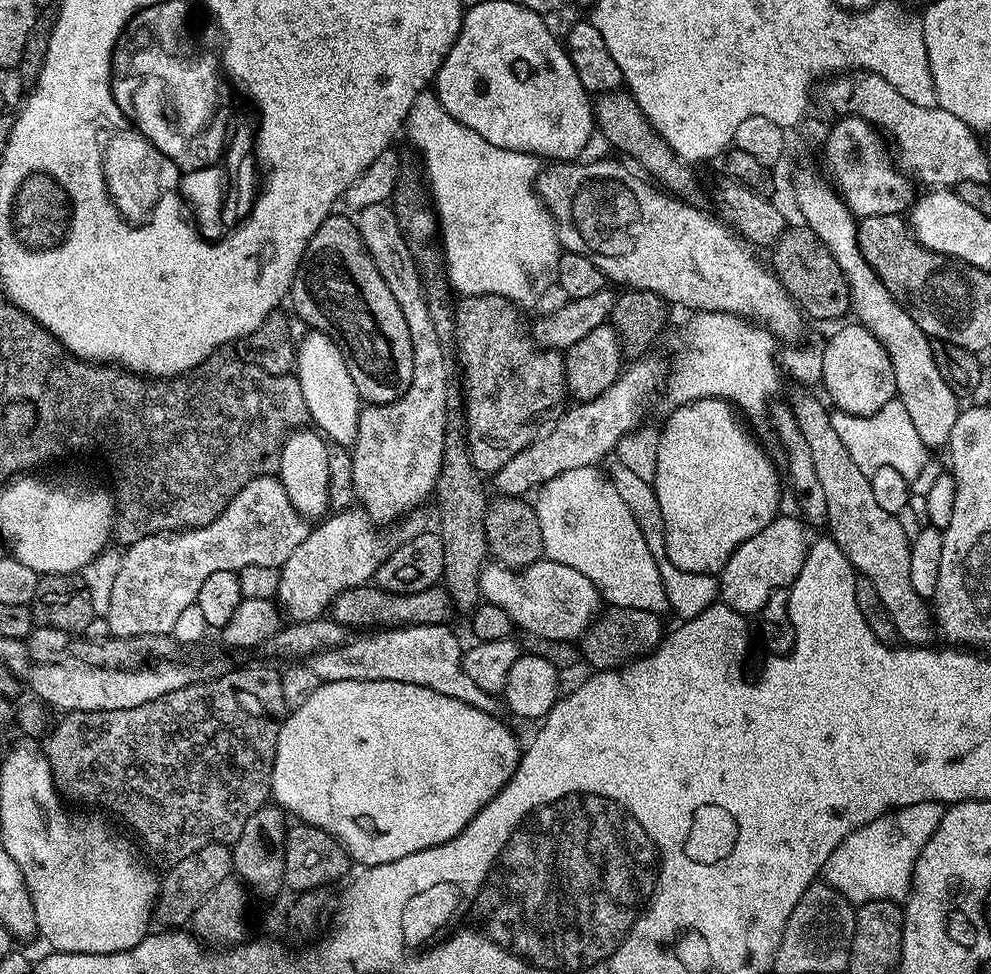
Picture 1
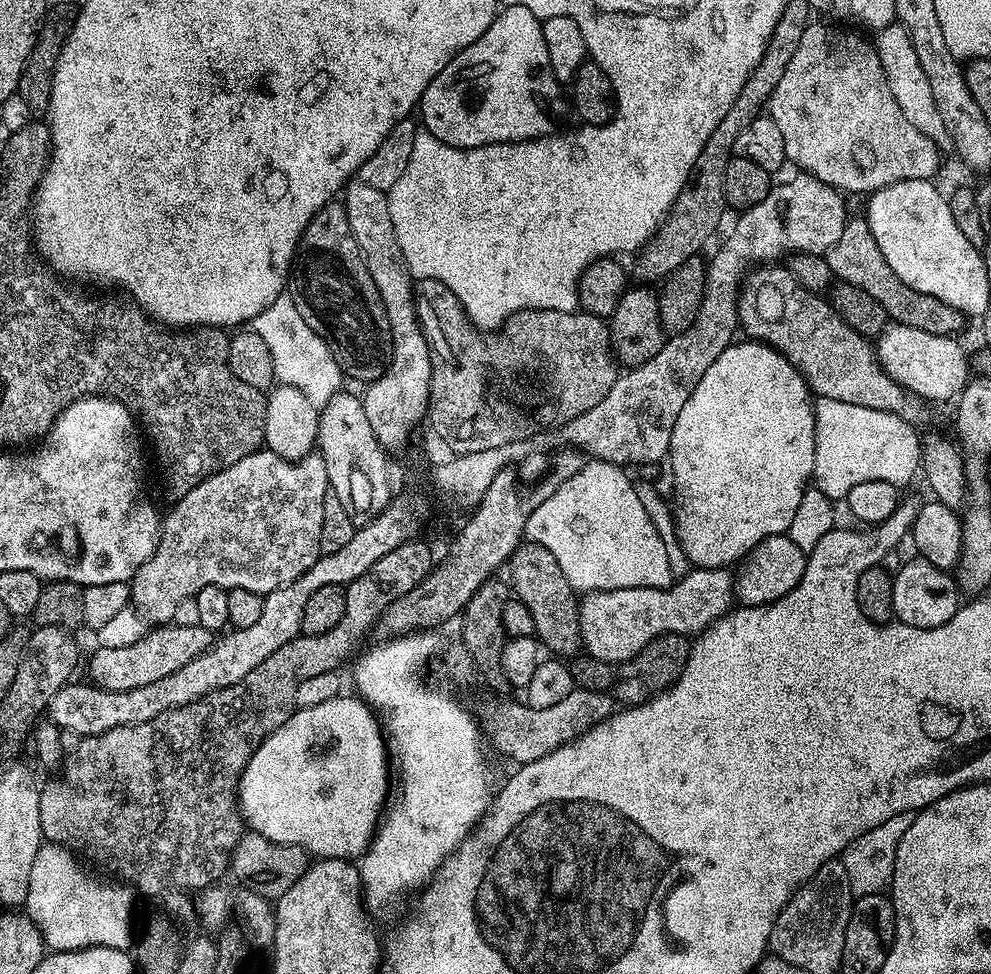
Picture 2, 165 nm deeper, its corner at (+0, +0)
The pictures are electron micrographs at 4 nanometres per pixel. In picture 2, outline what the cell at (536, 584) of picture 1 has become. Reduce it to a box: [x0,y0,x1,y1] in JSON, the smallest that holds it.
[579,567,734,666]

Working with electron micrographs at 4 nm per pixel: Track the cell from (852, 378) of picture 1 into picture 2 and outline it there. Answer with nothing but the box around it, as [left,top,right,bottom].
[875,323,970,402]

